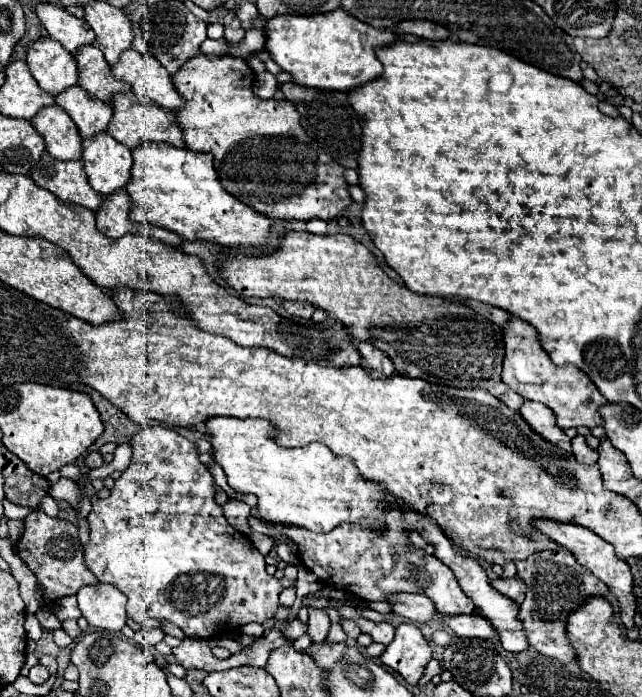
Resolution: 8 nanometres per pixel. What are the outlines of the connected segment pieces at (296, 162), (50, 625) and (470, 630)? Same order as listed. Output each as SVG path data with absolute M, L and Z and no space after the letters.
M200 53L198 57L186 61L186 65L182 65L172 79L180 95L186 99L184 109L178 111L178 123L184 129L188 149L214 155L214 169L220 181L236 199L270 219L282 221L330 221L352 203L348 183L344 179L346 169L326 153L320 153L318 145L314 145L300 125L300 113L292 101L260 99L254 95L254 73L244 59L232 55L218 57Z
M38 609L36 617L38 617L38 621L40 621L40 625L44 629L58 629L60 627L60 621L56 619L56 615L50 613L50 611L46 611L46 609Z
M478 613L454 615L454 617L446 619L446 627L450 631L454 631L458 637L468 637L468 639L478 637L478 639L494 641L498 637L498 631L492 627L492 623Z

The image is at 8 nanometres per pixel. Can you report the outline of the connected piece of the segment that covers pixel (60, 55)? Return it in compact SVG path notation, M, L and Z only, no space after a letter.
M38 39L28 47L28 57L26 57L28 69L32 73L32 77L36 79L36 83L50 95L60 95L62 91L66 91L72 85L78 85L78 65L74 55L70 55L62 45L58 45L52 39Z

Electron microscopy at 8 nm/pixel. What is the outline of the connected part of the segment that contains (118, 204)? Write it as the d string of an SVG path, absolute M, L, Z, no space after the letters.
M118 191L118 193L112 193L110 197L104 197L102 207L96 211L98 229L112 239L118 239L128 233L140 233L140 235L158 239L170 247L182 245L182 237L176 233L170 233L166 229L158 229L154 225L132 221L130 207L132 207L132 203L130 203L130 195L126 191Z

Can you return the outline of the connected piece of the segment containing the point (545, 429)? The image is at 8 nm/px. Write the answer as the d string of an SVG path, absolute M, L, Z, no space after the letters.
M526 401L526 405L522 405L522 417L530 423L530 427L546 437L546 441L560 445L562 449L566 449L568 453L572 451L572 439L562 431L562 427L556 425L556 417L550 409L546 409L546 405L540 405L536 401Z

